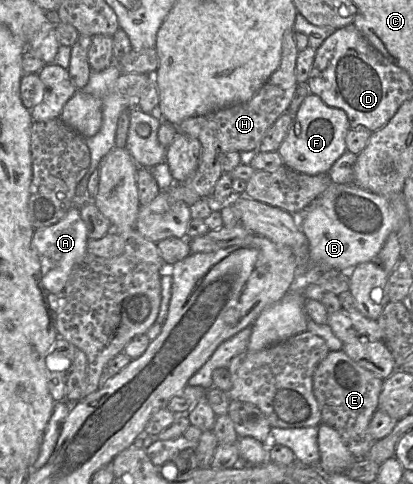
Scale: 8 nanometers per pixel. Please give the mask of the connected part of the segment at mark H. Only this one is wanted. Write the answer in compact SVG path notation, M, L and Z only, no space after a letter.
M289 30L285 33L284 38L283 38L283 43L282 43L281 62L280 62L280 65L279 65L278 69L271 75L271 77L264 84L264 86L250 100L248 100L244 103L236 103L236 104L233 104L233 105L222 107L222 108L219 108L219 109L217 109L215 111L212 111L212 112L210 112L208 114L205 114L205 115L185 119L180 124L176 125L177 131L182 132L182 133L187 134L187 135L190 135L192 137L195 137L201 143L201 156L200 156L199 165L197 167L196 172L186 182L176 182L176 183L185 184L187 187L189 187L191 190L196 192L201 197L210 197L213 190L214 190L214 188L215 188L215 185L216 185L217 181L219 180L219 178L224 173L222 171L222 162L223 162L223 158L226 156L226 154L229 153L229 152L239 152L240 153L240 152L246 152L246 151L252 151L252 150L257 150L258 149L258 146L259 146L260 142L262 141L262 139L264 138L264 136L265 136L266 132L268 131L268 129L275 123L275 121L283 113L287 112L287 110L289 108L289 105L291 103L291 100L292 100L292 98L294 96L294 93L296 91L296 88L297 88L296 63L297 63L297 56L298 56L299 52L298 52L297 47L296 47L296 43L295 43L295 39L294 39L294 33L295 33L294 30Z

